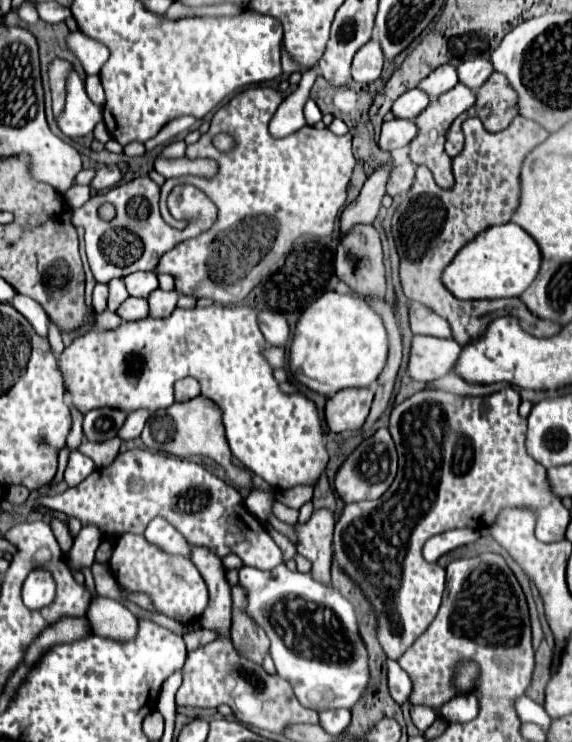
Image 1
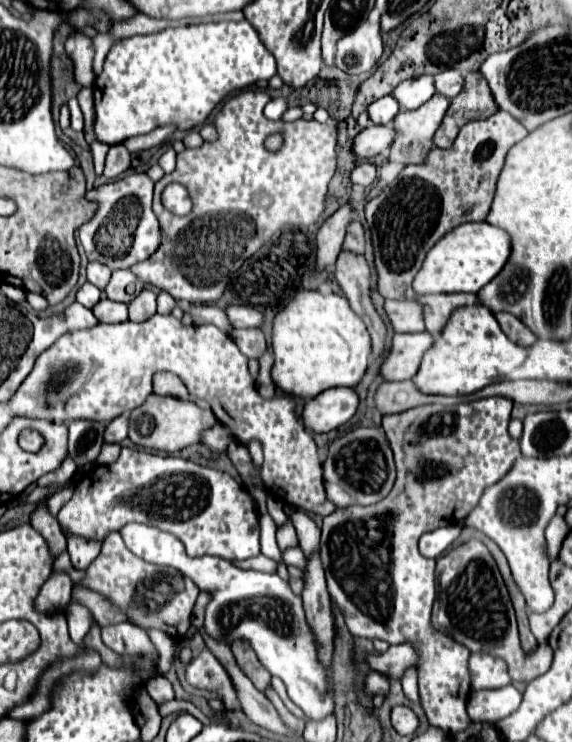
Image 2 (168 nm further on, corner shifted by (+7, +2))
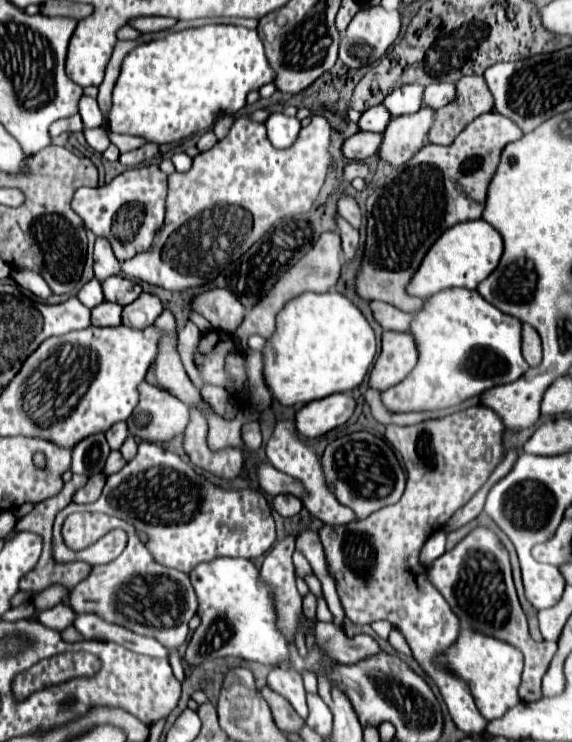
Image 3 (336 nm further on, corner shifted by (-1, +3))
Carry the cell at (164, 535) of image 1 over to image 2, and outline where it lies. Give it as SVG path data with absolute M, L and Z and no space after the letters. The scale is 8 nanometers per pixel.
M126 524L120 534L124 544L138 558L150 564L178 568L202 592L210 594L204 620L204 632L208 636L218 642L226 642L228 646L234 640L248 640L260 664L286 684L288 696L302 708L308 720L324 720L326 716L334 714L334 700L328 690L328 678L324 668L318 664L318 648L306 624L302 598L296 596L278 574L242 570L232 562L216 556L190 558L186 556L186 550L178 538L152 526Z

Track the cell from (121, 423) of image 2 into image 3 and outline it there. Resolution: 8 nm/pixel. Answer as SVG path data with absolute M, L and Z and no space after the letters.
M120 421L120 423L112 425L112 427L106 431L106 439L108 439L108 445L110 445L112 449L120 449L120 445L126 441L128 435L130 435L130 431L128 431L126 421Z

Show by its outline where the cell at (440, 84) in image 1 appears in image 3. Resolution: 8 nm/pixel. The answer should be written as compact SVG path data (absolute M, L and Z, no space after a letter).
M402 85L400 89L392 91L384 99L384 105L392 113L392 117L414 113L422 107L422 91L424 89L426 89L424 85Z

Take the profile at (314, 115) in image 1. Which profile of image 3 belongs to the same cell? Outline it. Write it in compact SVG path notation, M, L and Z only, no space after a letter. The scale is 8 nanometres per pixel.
M272 113L266 121L266 127L268 127L268 139L276 149L290 147L300 133L300 121L284 113Z

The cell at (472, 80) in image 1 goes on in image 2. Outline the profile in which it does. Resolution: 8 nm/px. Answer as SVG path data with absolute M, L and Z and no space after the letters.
M444 70L434 76L436 94L442 94L446 98L454 98L454 94L458 94L458 90L462 90L462 82L464 82L464 78L458 70Z

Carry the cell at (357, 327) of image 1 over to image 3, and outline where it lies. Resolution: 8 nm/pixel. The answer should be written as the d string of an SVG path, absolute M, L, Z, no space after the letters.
M302 293L290 299L276 315L276 333L264 347L264 379L272 395L282 405L310 403L332 393L344 393L358 387L376 357L376 337L360 309L342 293Z

